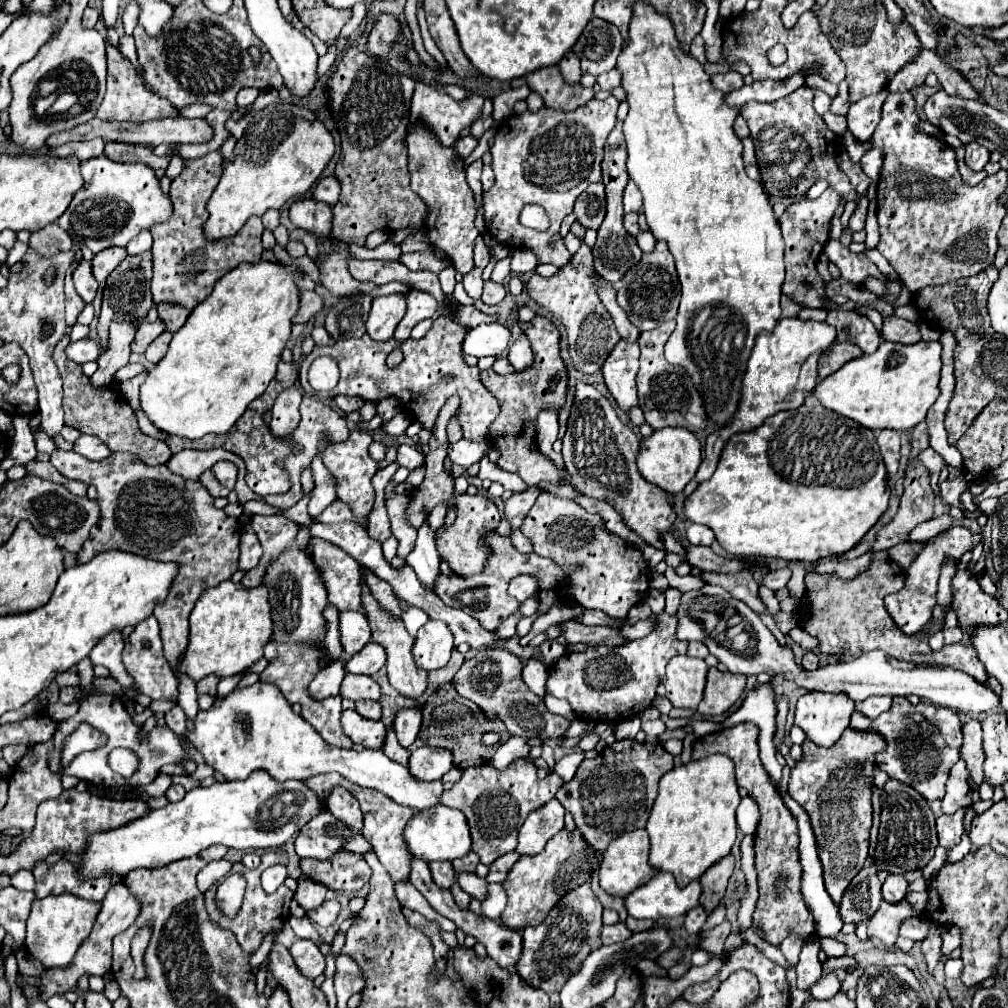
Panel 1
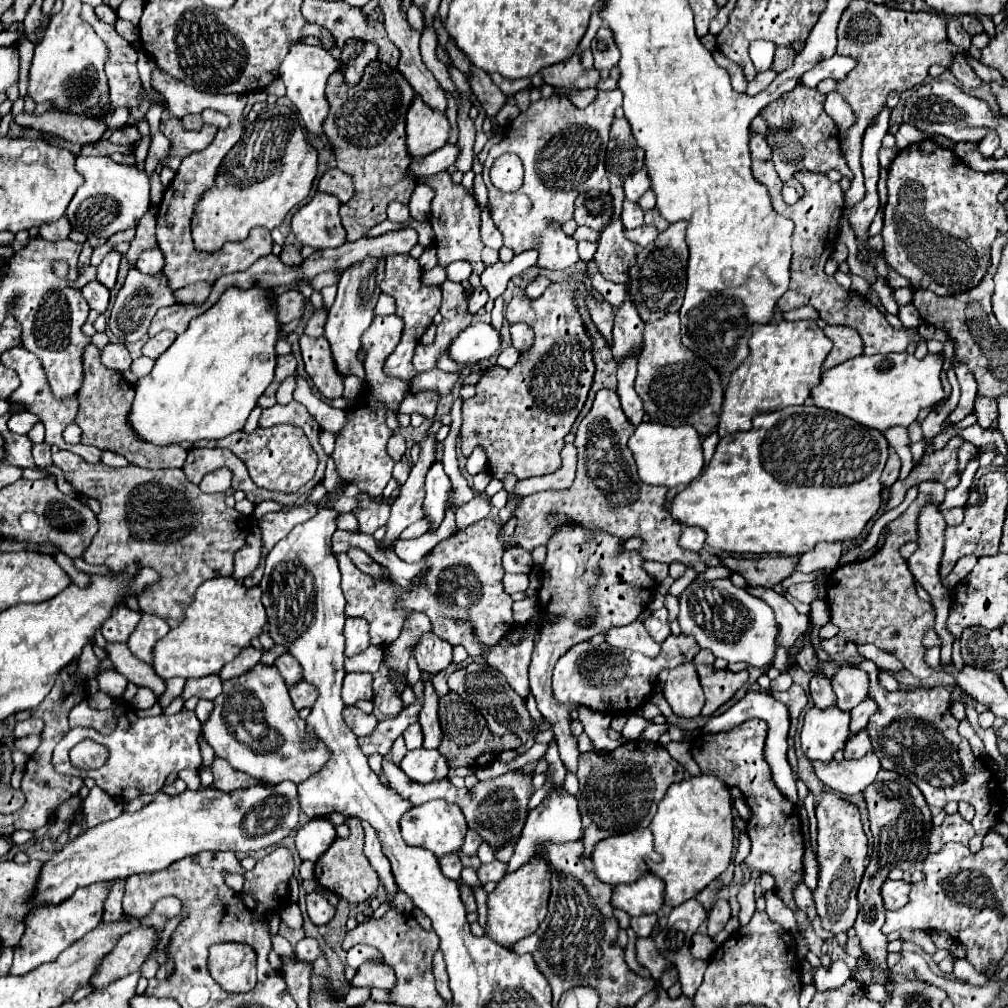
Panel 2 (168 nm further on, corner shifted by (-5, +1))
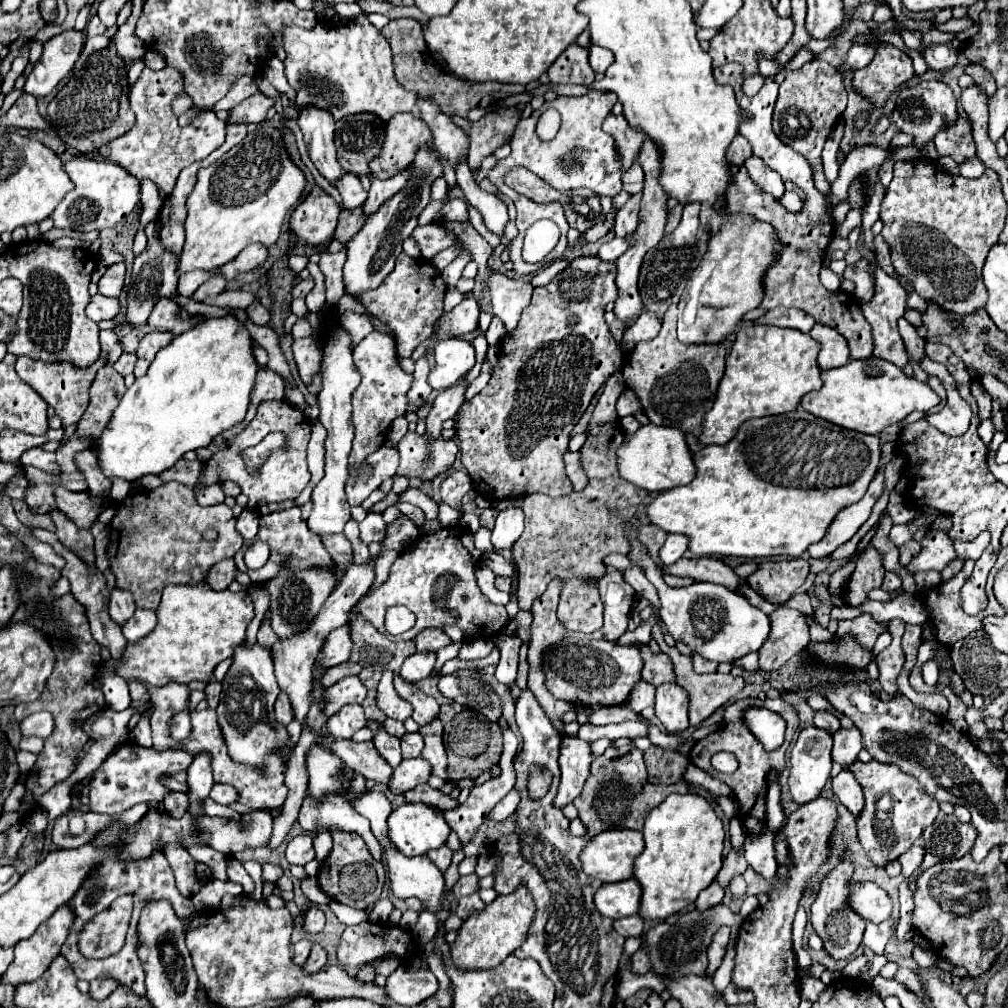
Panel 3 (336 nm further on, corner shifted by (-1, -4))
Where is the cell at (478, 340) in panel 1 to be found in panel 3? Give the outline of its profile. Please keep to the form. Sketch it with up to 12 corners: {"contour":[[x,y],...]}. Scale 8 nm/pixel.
{"contour":[[438,342],[432,390],[452,386],[476,362],[472,342]]}

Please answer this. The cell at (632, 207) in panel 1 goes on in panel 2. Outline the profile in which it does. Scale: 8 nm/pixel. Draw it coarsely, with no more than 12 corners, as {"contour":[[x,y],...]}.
{"contour":[[646,169],[626,177],[626,199],[638,203],[648,191]]}

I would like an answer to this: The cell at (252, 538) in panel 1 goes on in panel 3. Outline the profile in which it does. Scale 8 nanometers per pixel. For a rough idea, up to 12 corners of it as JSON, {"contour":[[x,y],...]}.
{"contour":[[222,560],[206,574],[212,590],[226,590],[234,580],[234,560]]}

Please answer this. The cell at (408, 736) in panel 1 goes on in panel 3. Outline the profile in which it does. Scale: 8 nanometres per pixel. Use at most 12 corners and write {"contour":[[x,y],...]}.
{"contour":[[418,732],[402,736],[402,758],[418,758],[424,740]]}

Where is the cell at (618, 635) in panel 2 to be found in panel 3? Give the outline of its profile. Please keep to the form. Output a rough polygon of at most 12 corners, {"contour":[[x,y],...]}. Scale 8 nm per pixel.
{"contour":[[640,648],[642,678],[652,686],[676,682],[674,666],[666,654]]}

